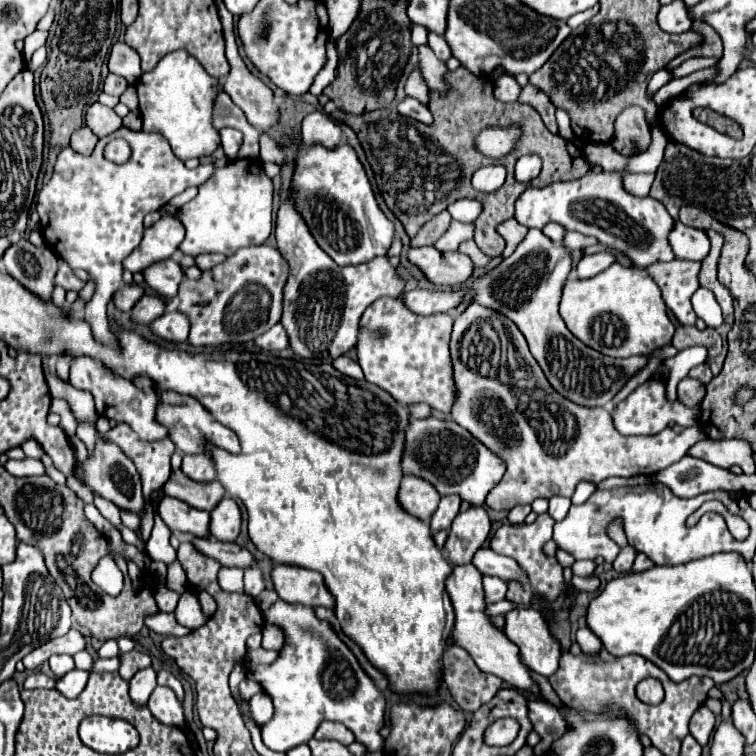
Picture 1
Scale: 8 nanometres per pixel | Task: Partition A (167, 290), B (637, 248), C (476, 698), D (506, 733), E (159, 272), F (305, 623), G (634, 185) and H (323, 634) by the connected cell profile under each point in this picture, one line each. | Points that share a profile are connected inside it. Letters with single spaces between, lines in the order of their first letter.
A E
B
C
D
F H
G

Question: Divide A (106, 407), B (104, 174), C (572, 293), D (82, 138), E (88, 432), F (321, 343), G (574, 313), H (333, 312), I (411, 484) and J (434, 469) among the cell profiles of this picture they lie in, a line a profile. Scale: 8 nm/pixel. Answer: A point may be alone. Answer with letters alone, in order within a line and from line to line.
A
B
C G
D
E
F H
I
J

